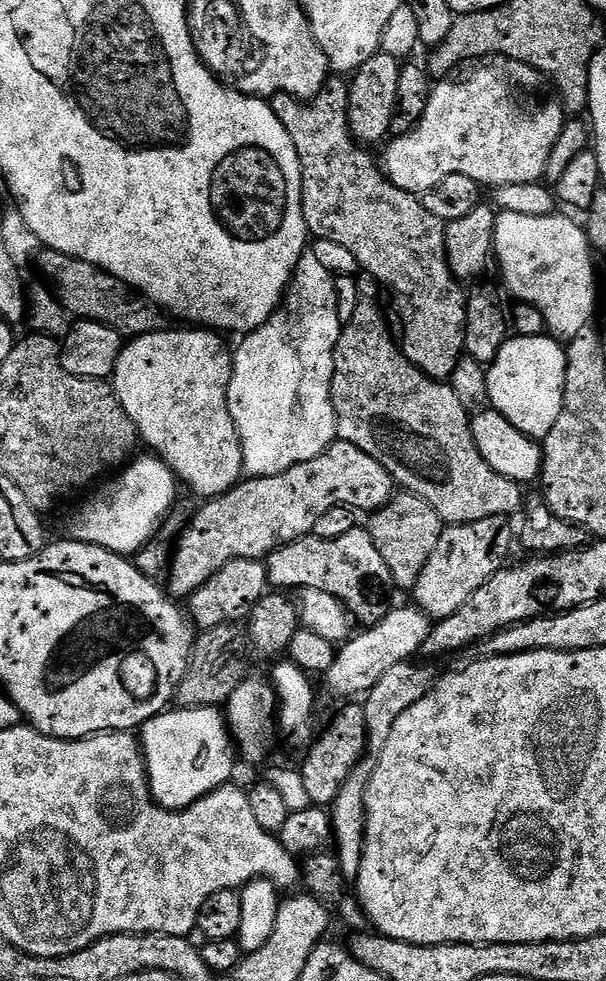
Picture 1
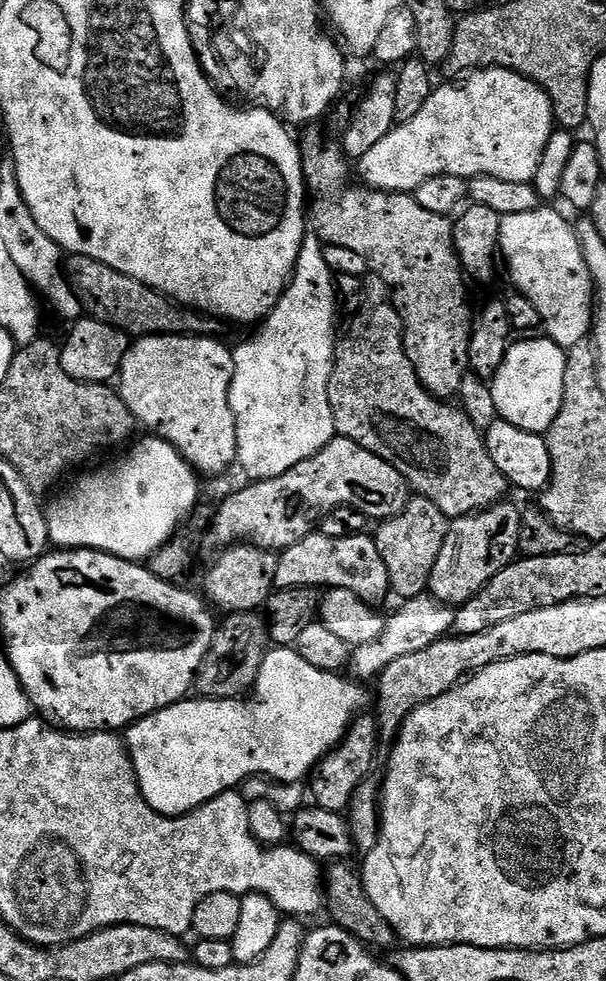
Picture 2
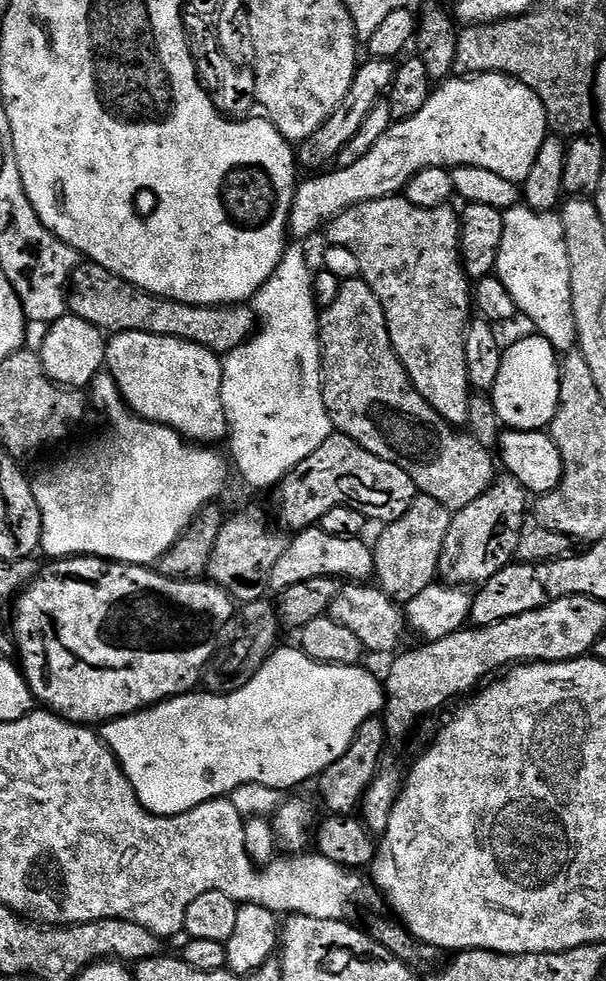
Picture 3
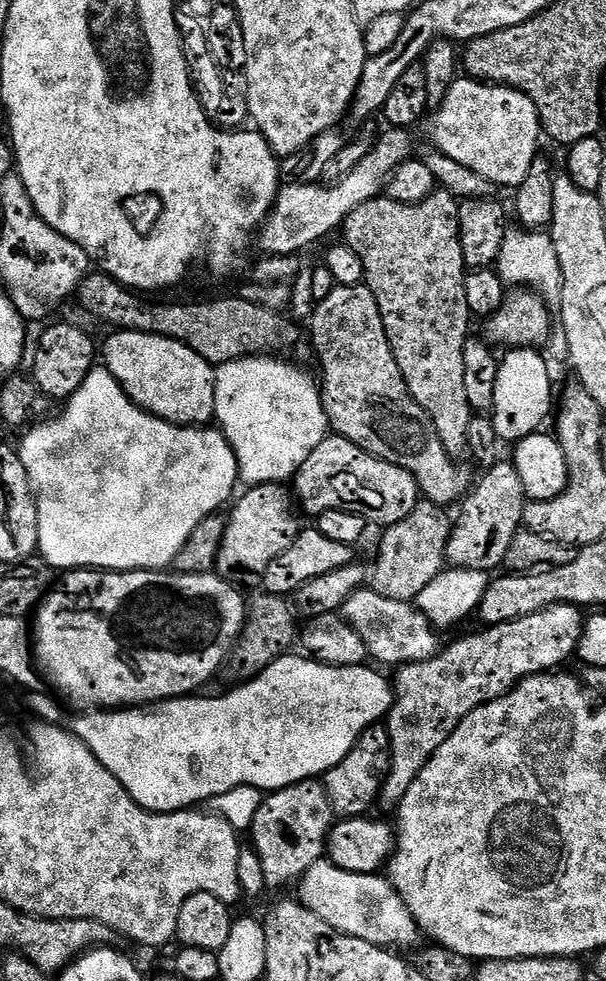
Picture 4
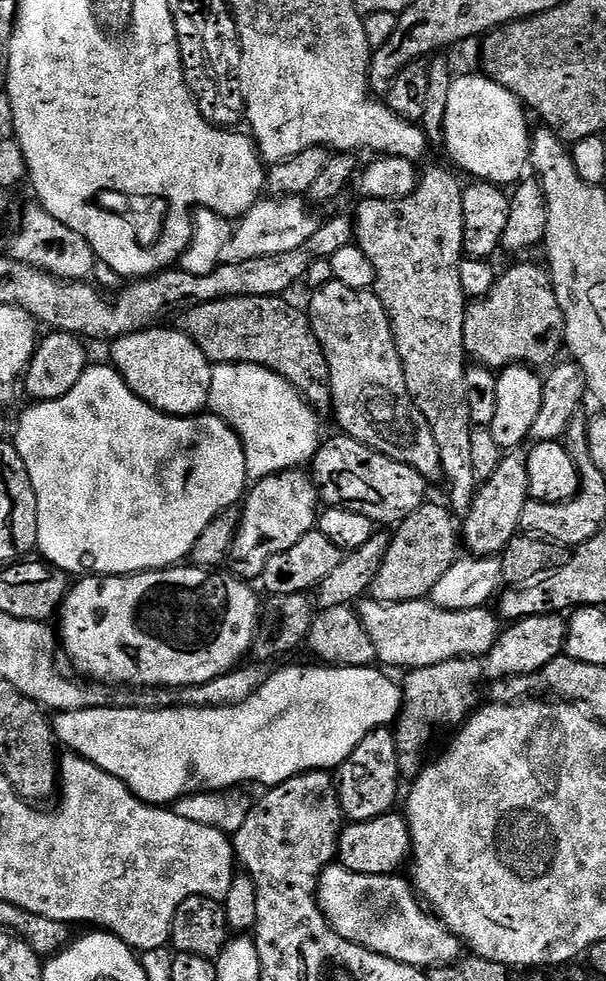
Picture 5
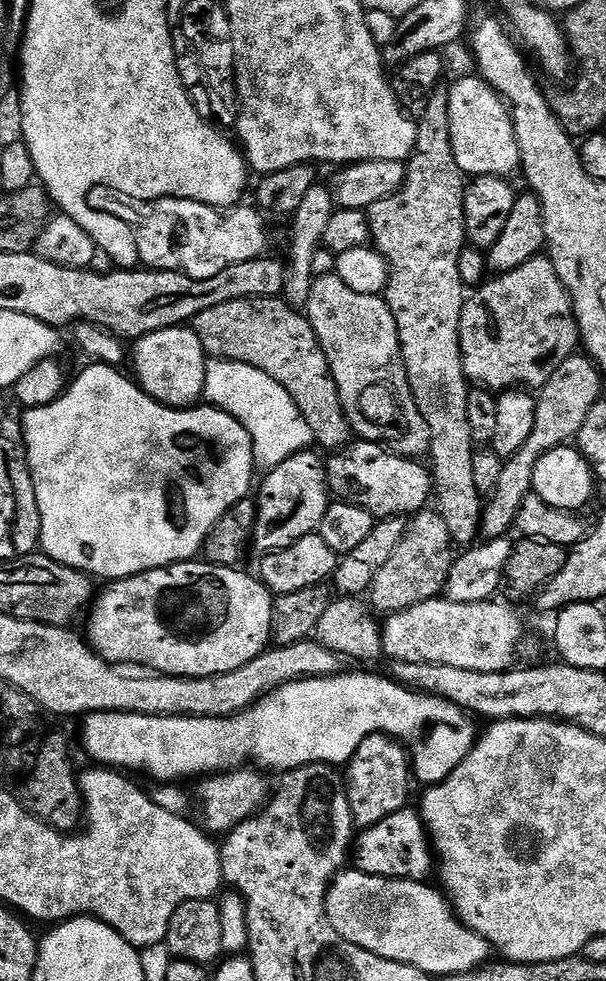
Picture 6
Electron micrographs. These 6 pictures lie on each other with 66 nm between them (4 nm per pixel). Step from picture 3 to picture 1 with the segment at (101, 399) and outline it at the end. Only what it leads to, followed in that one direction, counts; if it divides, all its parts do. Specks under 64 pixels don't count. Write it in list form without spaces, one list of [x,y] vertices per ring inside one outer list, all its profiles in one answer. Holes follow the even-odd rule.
[[[152,454],[147,455],[141,460],[133,459],[119,473],[121,476],[117,484],[97,487],[91,493],[93,496],[73,514],[72,521],[68,524],[67,535],[71,539],[102,546],[128,558],[139,552],[151,536],[155,536],[156,529],[172,511],[172,506],[178,499],[178,481],[163,460]]]

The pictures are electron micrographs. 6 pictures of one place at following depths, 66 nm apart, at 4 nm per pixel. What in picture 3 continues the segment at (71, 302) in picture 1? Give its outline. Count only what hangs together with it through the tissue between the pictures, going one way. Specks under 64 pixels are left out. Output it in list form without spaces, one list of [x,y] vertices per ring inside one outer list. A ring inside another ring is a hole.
[[[91,262],[78,264],[72,275],[71,287],[84,300],[96,304],[96,316],[94,323],[109,333],[117,332],[141,332],[142,334],[158,334],[166,338],[178,338],[191,344],[202,346],[206,350],[217,354],[227,354],[238,346],[248,343],[258,328],[258,316],[251,312],[251,307],[242,304],[233,304],[222,308],[211,308],[210,306],[198,306],[197,304],[183,304],[177,300],[167,300],[165,296],[155,296],[106,270],[102,266]]]

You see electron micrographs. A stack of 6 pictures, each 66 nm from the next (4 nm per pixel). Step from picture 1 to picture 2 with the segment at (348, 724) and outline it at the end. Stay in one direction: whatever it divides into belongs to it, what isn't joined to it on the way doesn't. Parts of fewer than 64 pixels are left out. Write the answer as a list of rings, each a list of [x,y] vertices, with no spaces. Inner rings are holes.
[[[361,714],[352,721],[348,728],[348,733],[341,738],[339,744],[332,751],[328,752],[320,761],[316,763],[314,771],[311,773],[312,792],[310,788],[310,796],[314,799],[315,807],[322,810],[330,810],[341,814],[347,813],[350,802],[354,798],[354,790],[358,790],[358,786],[362,786],[362,782],[368,776],[373,775],[374,768],[372,763],[378,760],[378,749],[380,747],[380,731],[376,725],[375,715]]]

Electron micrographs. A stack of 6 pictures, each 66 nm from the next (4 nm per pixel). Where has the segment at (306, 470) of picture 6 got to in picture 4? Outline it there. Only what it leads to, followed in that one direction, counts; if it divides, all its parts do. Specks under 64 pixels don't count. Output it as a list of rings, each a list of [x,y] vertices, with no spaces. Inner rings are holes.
[[[254,484],[243,490],[244,493],[239,493],[240,501],[238,496],[231,505],[232,512],[227,513],[226,535],[218,550],[214,571],[217,576],[235,584],[237,588],[249,590],[263,581],[266,569],[270,562],[274,562],[274,558],[278,558],[278,554],[286,554],[286,550],[294,546],[302,531],[302,523],[296,517],[297,509],[294,507],[291,487],[284,484]]]

